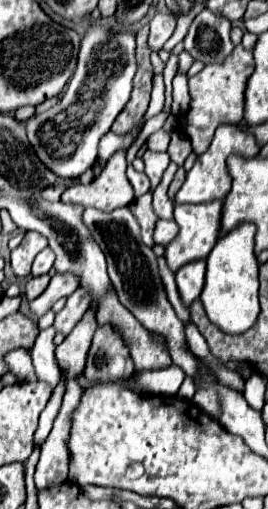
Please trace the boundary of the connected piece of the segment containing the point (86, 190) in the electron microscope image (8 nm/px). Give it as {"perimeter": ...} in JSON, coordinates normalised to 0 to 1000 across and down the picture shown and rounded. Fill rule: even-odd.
{"perimeter":[[[440,297],[410,308],[388,336],[336,363],[269,363],[246,371],[231,391],[291,399],[306,407],[381,411],[396,418],[470,407],[500,395],[500,375],[470,352],[470,297]]]}

